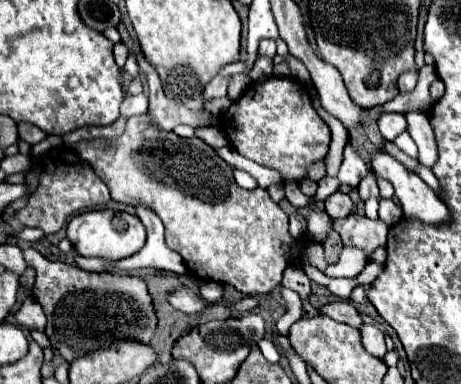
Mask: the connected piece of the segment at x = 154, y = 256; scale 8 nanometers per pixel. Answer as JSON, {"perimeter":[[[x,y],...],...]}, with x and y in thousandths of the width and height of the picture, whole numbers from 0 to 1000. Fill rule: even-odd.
{"perimeter":[[[293,534],[289,544],[293,544],[293,560],[310,576],[315,596],[323,602],[323,622],[319,622],[315,643],[306,654],[297,654],[289,669],[254,680],[249,685],[249,706],[323,695],[323,701],[341,701],[341,706],[371,706],[371,711],[397,716],[406,706],[406,695],[401,695],[393,664],[371,654],[358,638],[354,581],[341,565],[341,555],[328,549],[323,539],[310,539],[310,534]]]}

